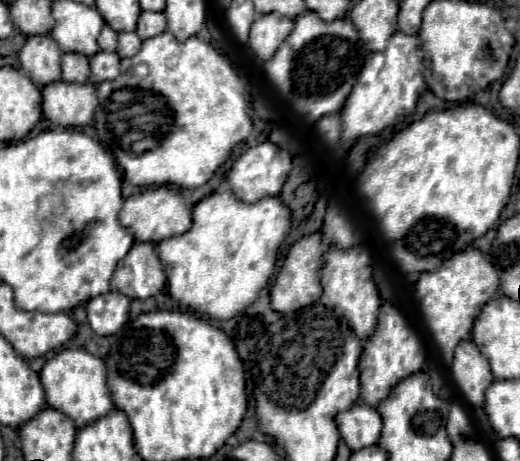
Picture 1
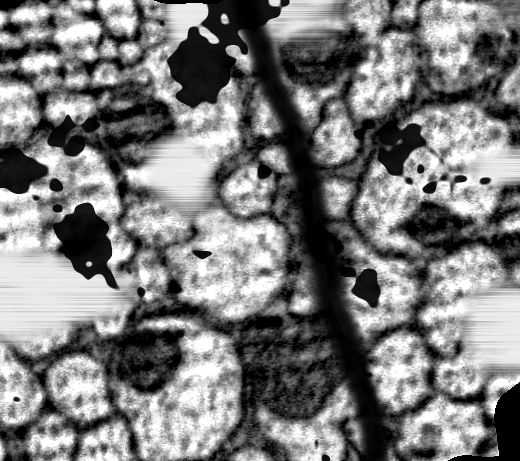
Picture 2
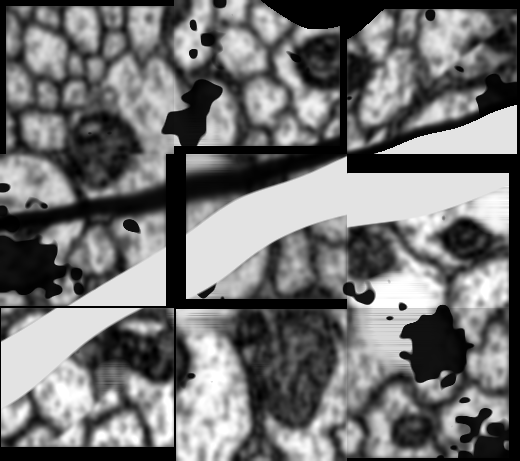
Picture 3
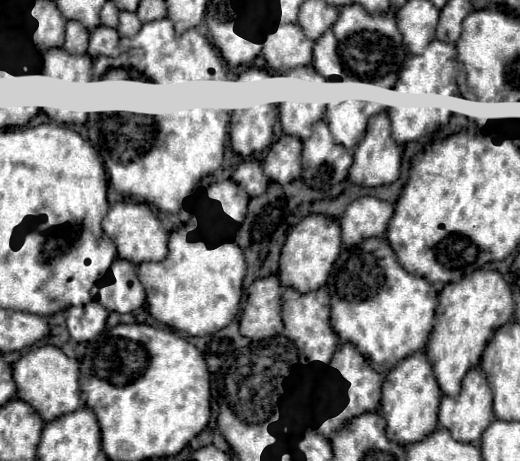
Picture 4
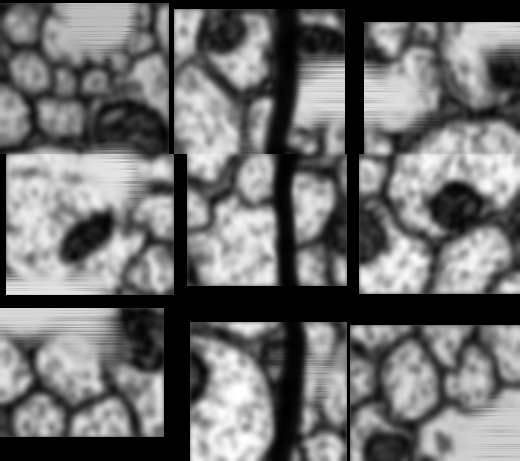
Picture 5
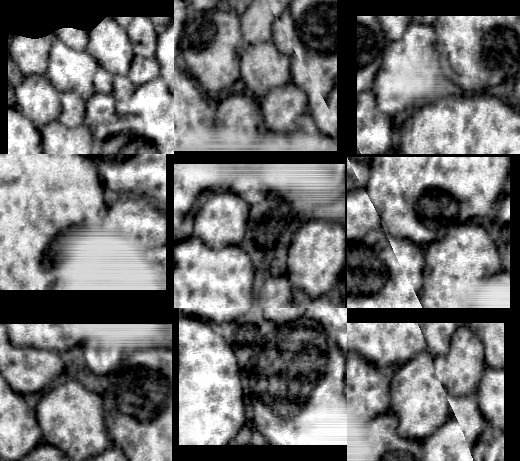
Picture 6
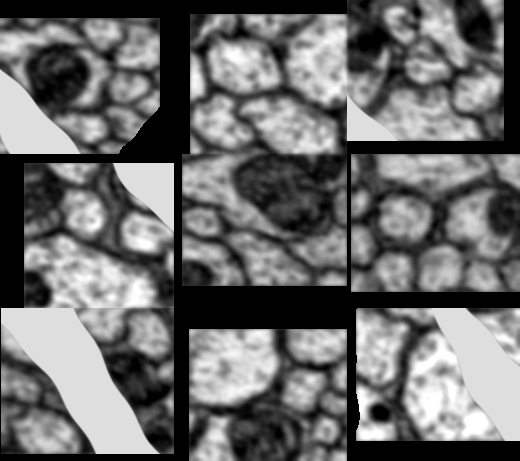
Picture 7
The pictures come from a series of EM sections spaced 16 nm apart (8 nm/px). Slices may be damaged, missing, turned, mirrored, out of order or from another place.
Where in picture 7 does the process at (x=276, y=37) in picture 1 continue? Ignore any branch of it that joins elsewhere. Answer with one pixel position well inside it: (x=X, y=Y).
(x=104, y=32)

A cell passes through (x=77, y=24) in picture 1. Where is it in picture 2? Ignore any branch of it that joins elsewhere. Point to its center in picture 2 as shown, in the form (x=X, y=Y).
(x=78, y=34)

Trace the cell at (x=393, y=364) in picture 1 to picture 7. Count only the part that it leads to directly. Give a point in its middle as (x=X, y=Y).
(x=272, y=271)

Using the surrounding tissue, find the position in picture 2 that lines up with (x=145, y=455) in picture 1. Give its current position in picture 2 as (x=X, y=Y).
(x=144, y=459)

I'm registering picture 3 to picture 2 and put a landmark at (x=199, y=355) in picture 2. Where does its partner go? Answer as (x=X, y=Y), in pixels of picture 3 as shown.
(x=207, y=358)

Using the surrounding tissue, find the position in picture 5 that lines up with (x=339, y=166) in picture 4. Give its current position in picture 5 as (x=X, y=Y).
(x=306, y=151)

